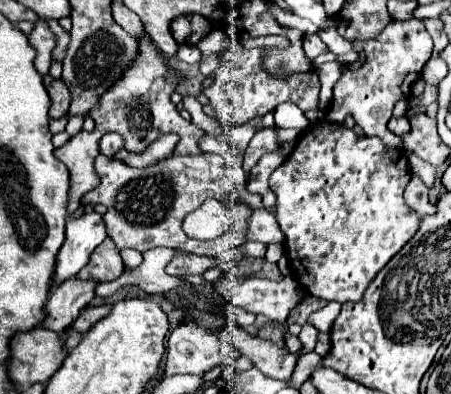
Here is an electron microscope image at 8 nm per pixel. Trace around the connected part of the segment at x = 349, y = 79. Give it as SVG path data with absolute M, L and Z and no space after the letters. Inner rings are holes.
M390 22L378 40L354 42L354 50L360 58L342 70L340 80L334 86L334 102L322 122L343 124L349 114L366 136L378 136L384 146L404 150L402 138L392 134L386 124L392 116L392 108L398 100L408 98L410 84L418 80L422 66L432 54L432 38L422 22Z

